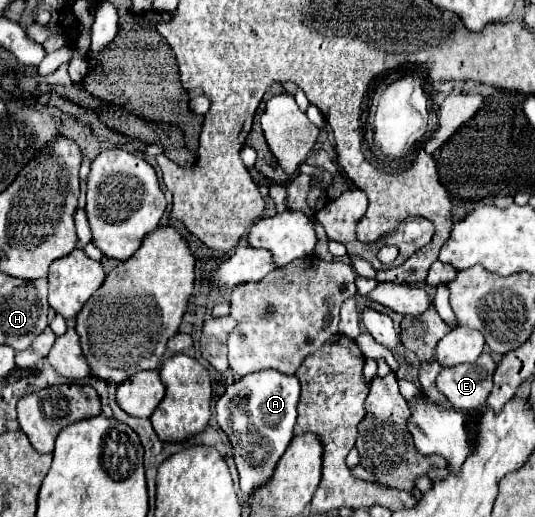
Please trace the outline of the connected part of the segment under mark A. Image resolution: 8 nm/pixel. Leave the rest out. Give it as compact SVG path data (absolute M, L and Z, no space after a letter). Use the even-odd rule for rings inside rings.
M253 371L245 379L233 381L215 401L217 423L225 431L233 447L233 459L241 479L241 491L251 497L271 479L281 455L293 439L297 419L297 401L301 383L297 375L281 375L279 371Z

